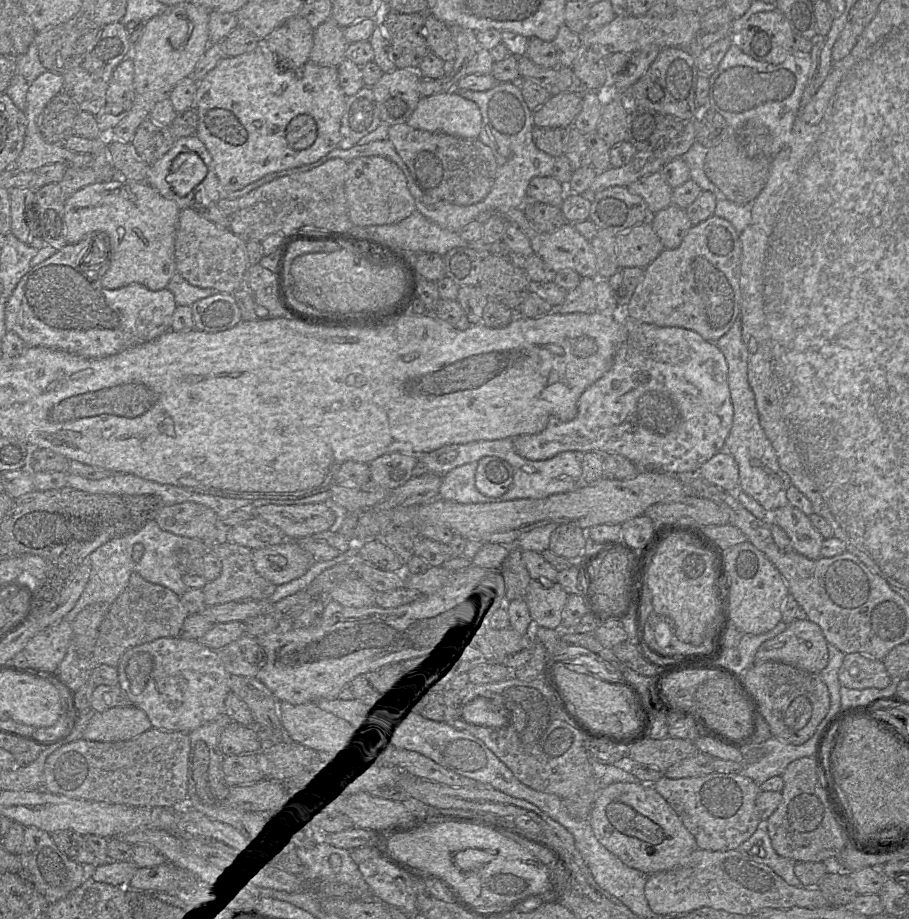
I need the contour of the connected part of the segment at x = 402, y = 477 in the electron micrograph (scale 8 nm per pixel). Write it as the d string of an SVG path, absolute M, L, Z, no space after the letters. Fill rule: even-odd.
M400 452L384 454L370 462L370 482L392 491L413 477L418 457Z

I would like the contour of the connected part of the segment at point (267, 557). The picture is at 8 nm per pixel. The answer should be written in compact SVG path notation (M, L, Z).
M285 540L252 552L255 570L276 586L301 577L315 563L296 540Z

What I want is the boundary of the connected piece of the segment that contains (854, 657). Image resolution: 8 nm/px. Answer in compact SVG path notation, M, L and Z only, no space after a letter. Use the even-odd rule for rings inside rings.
M860 653L845 654L838 679L841 686L850 689L883 689L893 681L881 660Z

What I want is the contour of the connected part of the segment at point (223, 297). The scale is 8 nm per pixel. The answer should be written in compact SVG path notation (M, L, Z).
M213 294L191 305L194 329L218 333L236 326L241 319L233 294Z

